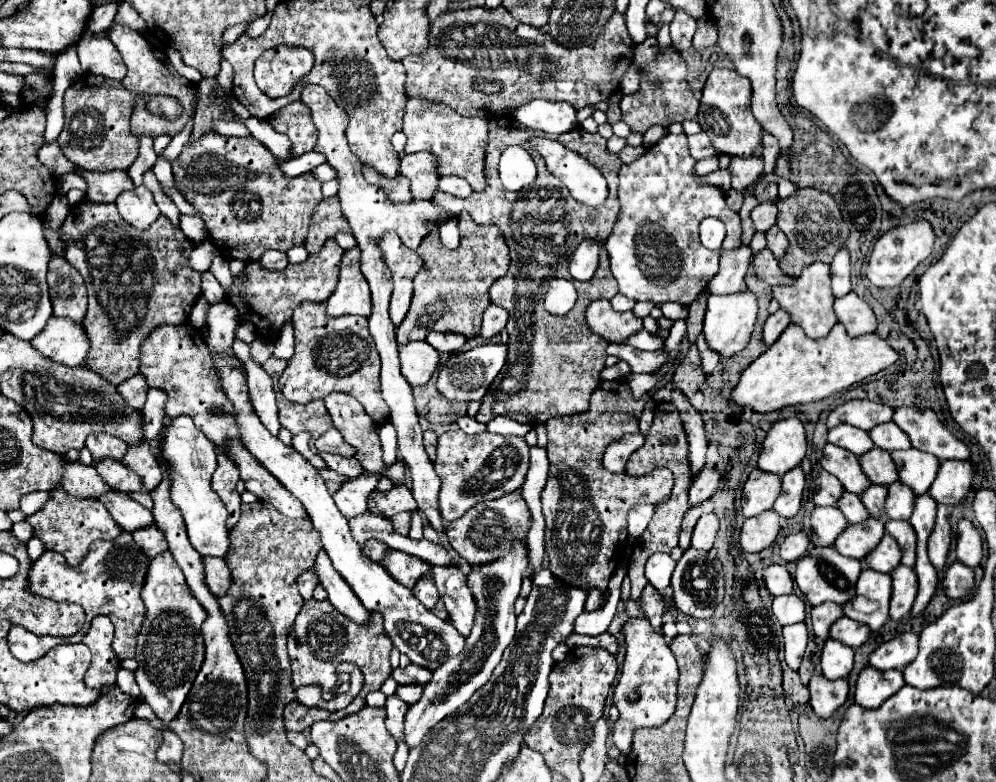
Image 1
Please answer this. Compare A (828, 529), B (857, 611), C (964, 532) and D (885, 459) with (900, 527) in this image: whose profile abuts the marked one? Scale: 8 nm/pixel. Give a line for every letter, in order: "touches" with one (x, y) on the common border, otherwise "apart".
A: apart
B: apart
C: apart
D: apart

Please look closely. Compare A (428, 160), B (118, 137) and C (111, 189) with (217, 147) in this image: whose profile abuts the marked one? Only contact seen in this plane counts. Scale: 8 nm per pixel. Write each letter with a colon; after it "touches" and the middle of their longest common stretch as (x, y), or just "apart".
A: apart
B: apart
C: apart

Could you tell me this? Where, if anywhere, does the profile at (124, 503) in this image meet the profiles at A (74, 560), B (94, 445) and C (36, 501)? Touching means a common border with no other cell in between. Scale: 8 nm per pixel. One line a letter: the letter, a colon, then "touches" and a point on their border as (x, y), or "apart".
A: touches (110, 514)
B: apart
C: apart

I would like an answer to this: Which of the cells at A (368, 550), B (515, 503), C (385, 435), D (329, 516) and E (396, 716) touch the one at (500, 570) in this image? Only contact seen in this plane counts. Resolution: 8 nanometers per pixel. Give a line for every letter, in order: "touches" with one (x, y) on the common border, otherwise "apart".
A: apart
B: touches (502, 557)
C: apart
D: touches (451, 657)
E: touches (404, 720)

